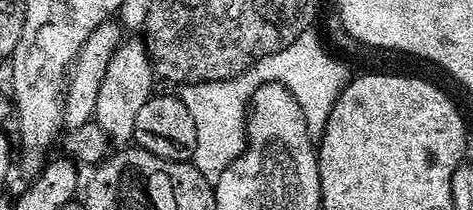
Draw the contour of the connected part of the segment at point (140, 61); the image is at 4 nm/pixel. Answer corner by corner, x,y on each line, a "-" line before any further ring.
135,38
135,40
124,39
117,46
113,58
109,58
105,78
101,78
101,90
97,94
97,106
93,117
94,123
99,124
101,130
105,130
112,145
126,145
134,137
137,113
156,91
155,84
157,85
155,67
151,64
147,45
139,38

